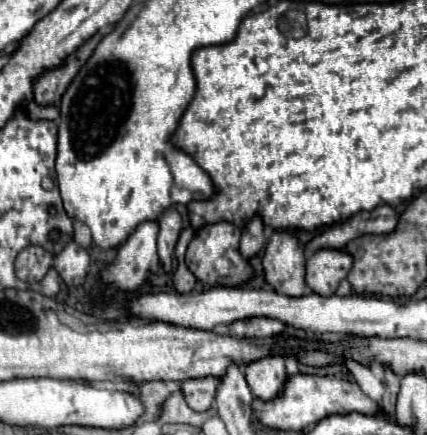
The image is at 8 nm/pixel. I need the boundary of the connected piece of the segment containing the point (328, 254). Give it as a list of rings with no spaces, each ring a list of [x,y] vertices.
[[[342,249],[316,251],[306,261],[306,285],[318,295],[332,295],[342,279],[346,279],[354,259]]]

